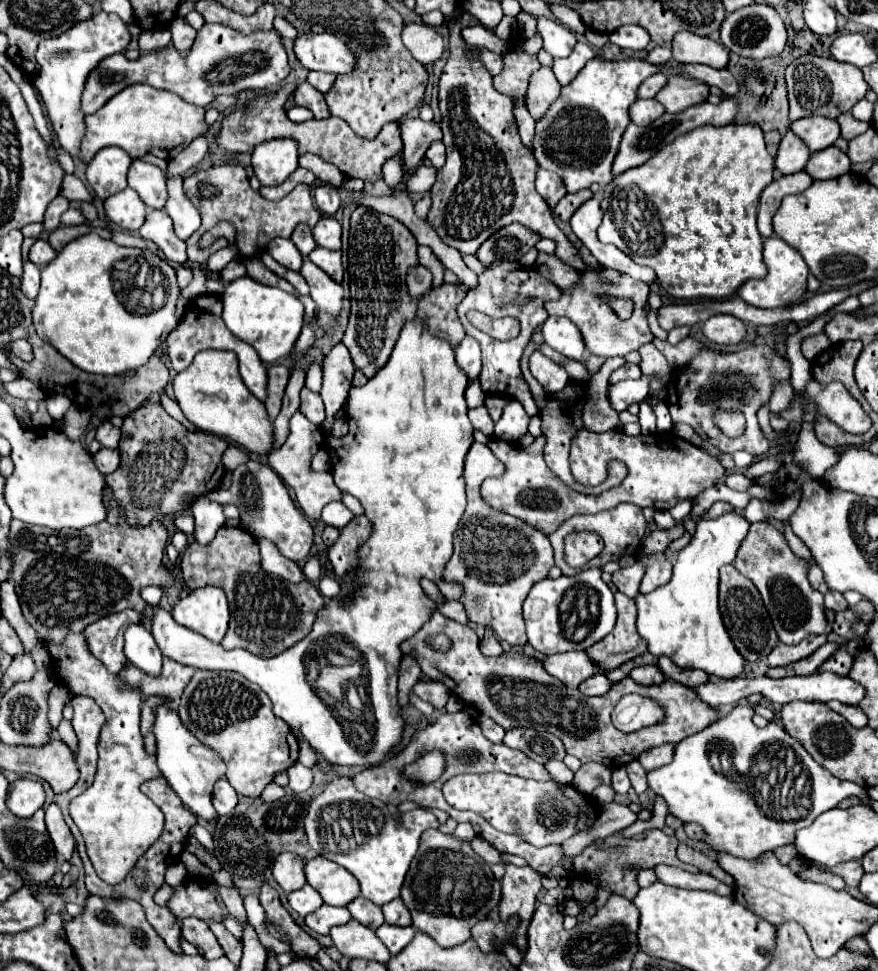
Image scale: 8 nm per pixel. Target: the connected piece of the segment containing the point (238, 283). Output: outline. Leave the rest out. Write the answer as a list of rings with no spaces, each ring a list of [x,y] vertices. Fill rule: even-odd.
[[[242,277],[226,285],[222,303],[224,303],[222,319],[226,327],[236,337],[250,343],[258,351],[264,363],[274,363],[276,359],[290,353],[296,337],[300,335],[302,323],[304,323],[302,319],[304,307],[296,295],[290,295],[278,287],[260,285],[258,281],[252,281],[250,277]]]

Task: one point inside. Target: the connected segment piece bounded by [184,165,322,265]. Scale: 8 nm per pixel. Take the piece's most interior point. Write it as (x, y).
(223, 192)

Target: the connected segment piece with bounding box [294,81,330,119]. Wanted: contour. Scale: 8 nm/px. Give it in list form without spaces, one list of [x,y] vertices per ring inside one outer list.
[[[302,83],[298,85],[298,89],[294,91],[294,101],[300,107],[306,107],[314,113],[314,119],[326,119],[330,115],[328,105],[324,101],[324,95],[320,91],[316,91],[310,83]]]

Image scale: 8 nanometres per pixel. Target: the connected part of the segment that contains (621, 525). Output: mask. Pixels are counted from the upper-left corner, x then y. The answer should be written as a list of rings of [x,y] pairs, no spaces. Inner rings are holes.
[[[621,503],[615,508],[597,514],[575,515],[562,523],[552,535],[548,535],[548,539],[550,539],[550,543],[552,543],[552,549],[554,549],[554,565],[560,567],[562,575],[568,575],[568,577],[570,577],[570,575],[580,573],[582,569],[586,571],[586,569],[592,569],[592,567],[602,567],[602,565],[610,563],[610,561],[618,561],[620,557],[625,555],[634,556],[639,551],[642,539],[644,539],[644,535],[646,535],[646,527],[648,527],[648,523],[646,519],[644,519],[644,515],[642,515],[642,509],[630,503]],[[572,531],[594,531],[594,533],[598,533],[598,535],[604,539],[604,549],[602,549],[602,553],[596,555],[592,561],[588,561],[582,569],[570,569],[570,567],[564,563],[564,557],[562,557],[562,555],[564,555],[564,537],[566,537],[568,533],[572,533]]]

